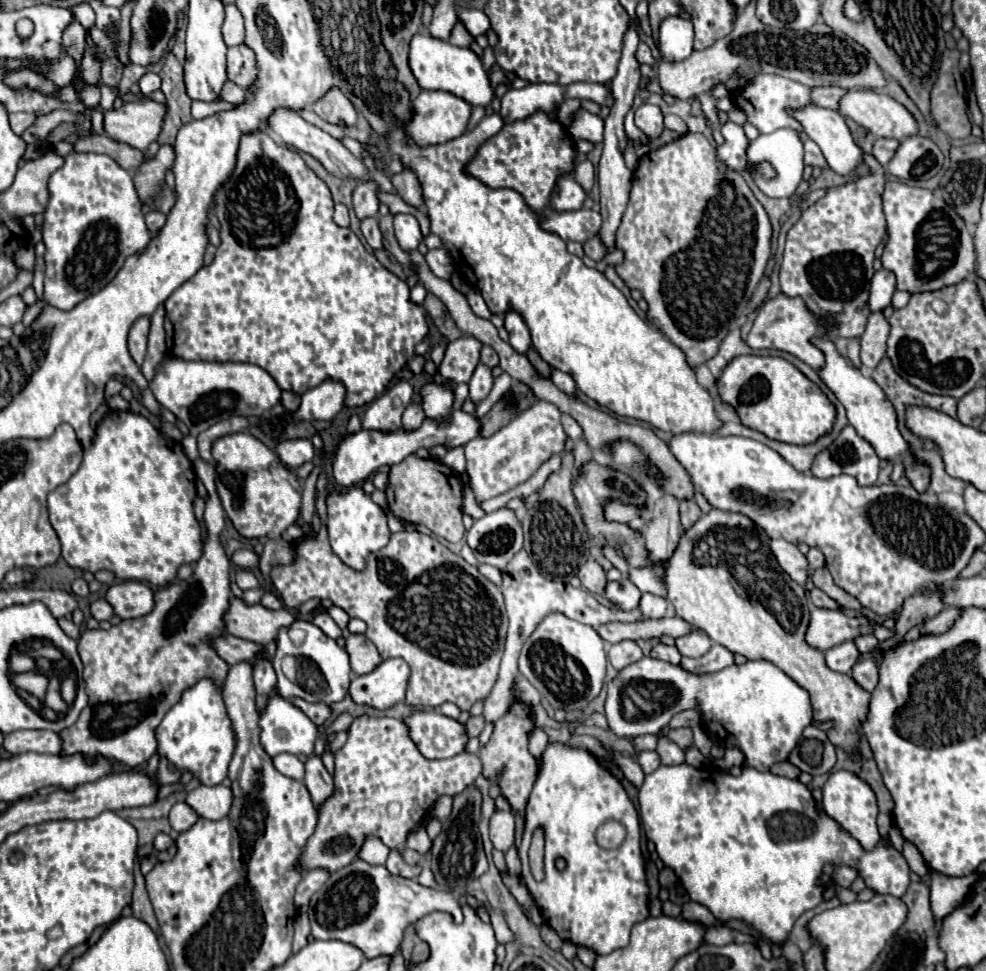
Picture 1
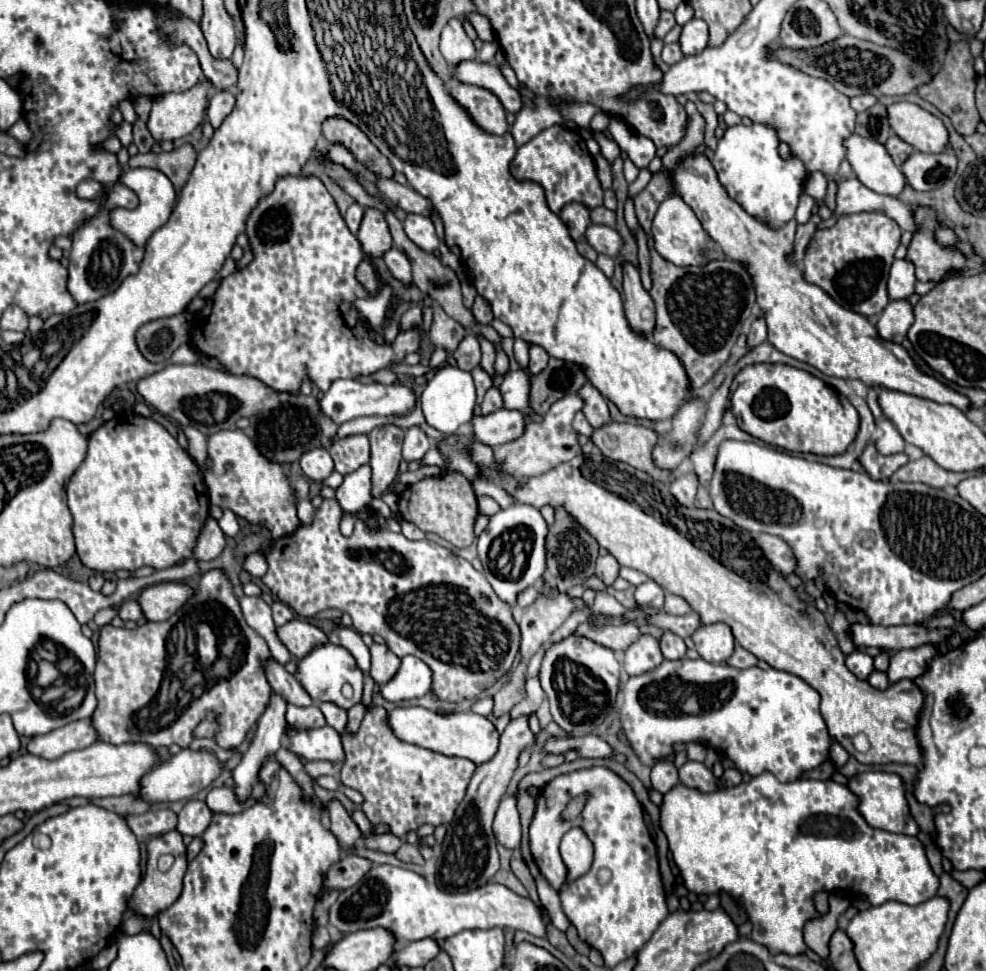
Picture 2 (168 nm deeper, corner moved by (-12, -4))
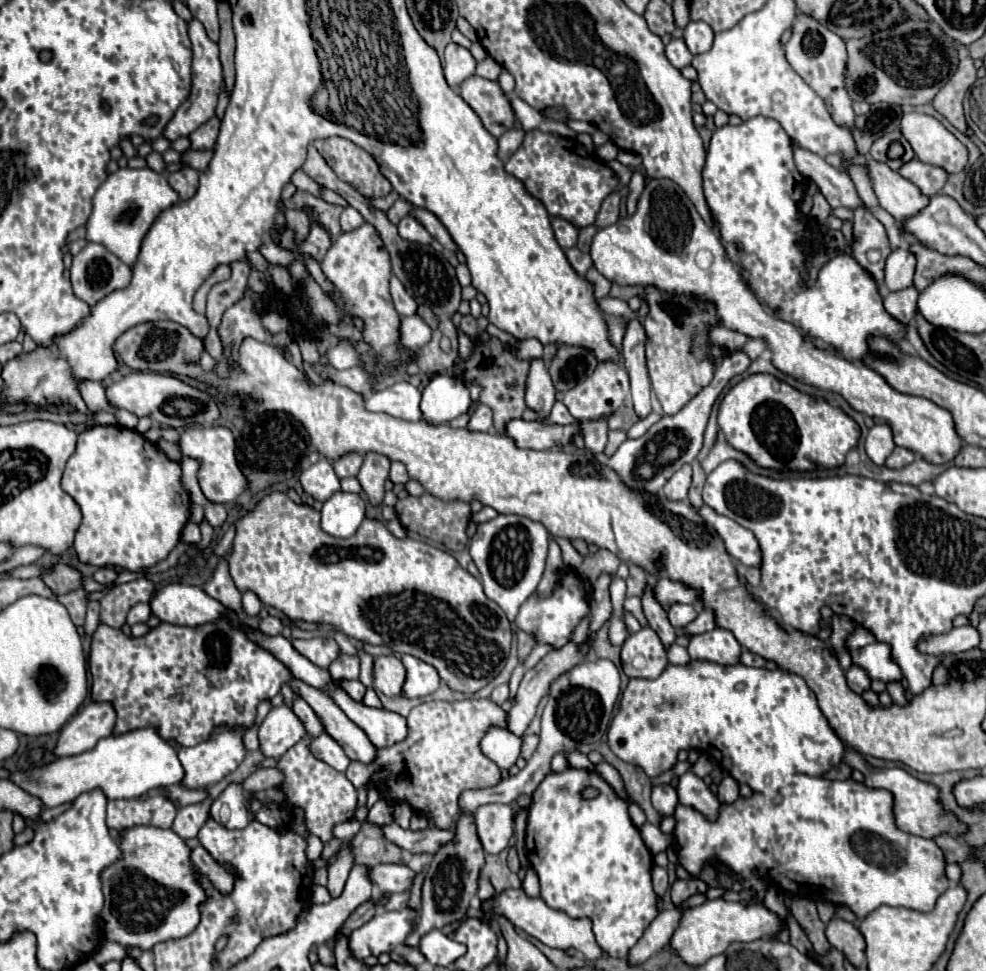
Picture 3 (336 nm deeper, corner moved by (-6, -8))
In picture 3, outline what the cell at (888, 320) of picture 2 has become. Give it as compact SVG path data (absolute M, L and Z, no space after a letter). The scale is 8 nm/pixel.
M908 287L902 291L888 293L888 297L884 297L884 309L896 321L902 321L902 325L908 325L916 313L916 301L918 301L918 291L914 287Z

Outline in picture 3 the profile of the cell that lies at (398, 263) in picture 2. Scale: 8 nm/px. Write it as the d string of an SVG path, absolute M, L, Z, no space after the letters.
M392 275L392 279L390 279L390 293L392 293L394 307L396 307L396 311L398 311L402 317L416 313L416 307L418 307L416 301L406 293L402 281L400 281L396 275Z

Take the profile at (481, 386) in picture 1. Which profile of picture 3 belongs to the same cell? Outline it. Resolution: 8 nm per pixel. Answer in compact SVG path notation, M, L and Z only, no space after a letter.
M478 405L478 409L474 411L474 415L470 417L470 423L468 423L468 429L470 431L492 431L494 427L494 421L492 421L492 409L488 405Z

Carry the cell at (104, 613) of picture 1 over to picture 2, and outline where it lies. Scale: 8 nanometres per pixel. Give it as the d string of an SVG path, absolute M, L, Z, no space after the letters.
M128 599L128 601L120 603L120 617L124 621L128 621L128 619L138 621L138 619L142 619L142 615L144 615L142 607L140 607L140 603L136 599Z

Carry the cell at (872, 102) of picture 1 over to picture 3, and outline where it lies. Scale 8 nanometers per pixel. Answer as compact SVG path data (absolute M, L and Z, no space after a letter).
M904 113L900 131L912 145L916 157L924 163L958 173L968 161L966 147L934 117L924 113Z

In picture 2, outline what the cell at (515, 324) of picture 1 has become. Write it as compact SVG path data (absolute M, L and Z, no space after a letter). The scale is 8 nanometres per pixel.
M532 345L532 347L530 347L530 365L528 365L528 371L530 371L532 375L538 375L540 371L546 369L548 359L550 359L550 355L548 355L542 347Z

